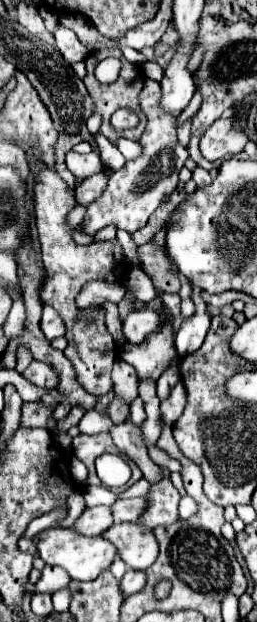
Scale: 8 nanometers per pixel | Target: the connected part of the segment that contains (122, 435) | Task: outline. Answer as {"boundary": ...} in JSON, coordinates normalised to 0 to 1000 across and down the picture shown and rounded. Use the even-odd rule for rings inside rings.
{"boundary":[[[494,677],[471,683],[440,683],[432,703],[440,703],[440,712],[463,719],[463,725],[502,732],[502,738],[533,744],[533,751],[556,757],[556,767],[580,777],[611,777],[611,770],[626,770],[626,751],[580,738],[564,712],[549,712],[541,683],[494,680]]]}

